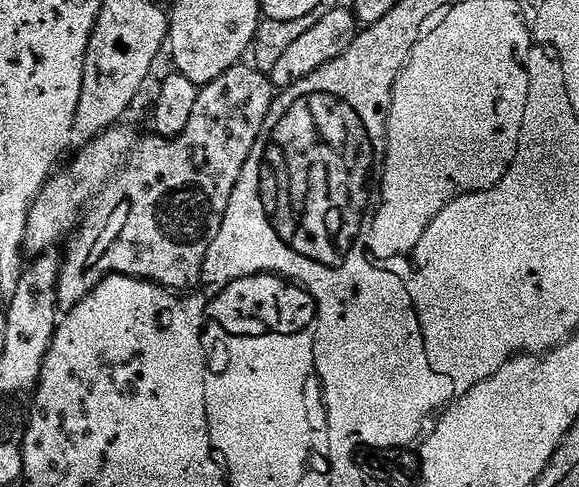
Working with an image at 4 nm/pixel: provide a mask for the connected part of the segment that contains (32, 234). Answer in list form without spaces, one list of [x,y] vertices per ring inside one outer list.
[[[247,65],[233,67],[200,89],[193,116],[189,116],[185,132],[176,138],[160,138],[154,132],[148,133],[148,138],[138,138],[129,127],[116,124],[92,142],[78,147],[74,151],[75,159],[67,167],[56,169],[39,189],[31,205],[23,240],[23,249],[28,255],[40,255],[58,247],[58,242],[79,226],[75,239],[62,255],[57,288],[60,311],[66,312],[81,304],[97,284],[113,274],[158,282],[172,292],[187,292],[190,286],[200,285],[209,244],[218,239],[241,168],[245,168],[249,152],[253,152],[255,142],[263,133],[265,116],[269,116],[271,103],[277,97],[270,77]]]

